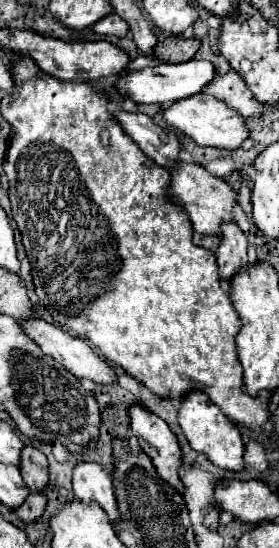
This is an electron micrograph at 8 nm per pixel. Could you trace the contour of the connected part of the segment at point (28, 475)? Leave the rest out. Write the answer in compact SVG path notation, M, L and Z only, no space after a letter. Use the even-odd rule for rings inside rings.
M24 446L20 452L20 474L24 482L28 484L30 490L44 490L48 484L48 474L46 474L46 456L32 446Z

